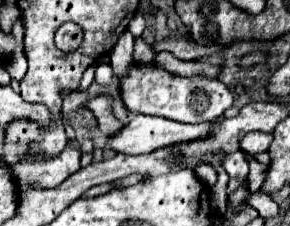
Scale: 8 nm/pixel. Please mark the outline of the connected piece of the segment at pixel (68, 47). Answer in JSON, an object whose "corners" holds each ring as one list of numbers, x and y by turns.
{"corners":[[64,22,55,33,54,41,57,48,64,52,72,52,80,46,80,26,74,22]]}

